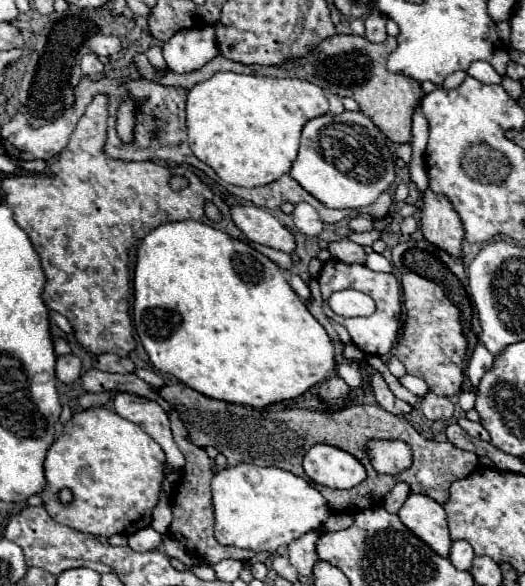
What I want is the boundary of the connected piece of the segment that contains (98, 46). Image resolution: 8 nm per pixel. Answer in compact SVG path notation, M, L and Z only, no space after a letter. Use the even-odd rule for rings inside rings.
M93 35L89 41L87 41L89 49L95 53L95 55L115 55L121 51L121 39L115 37L115 35Z

